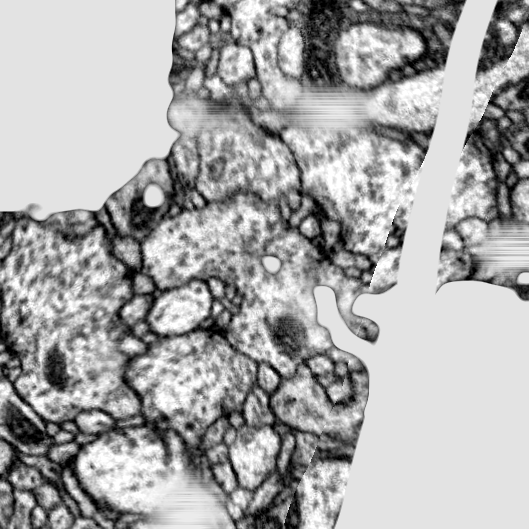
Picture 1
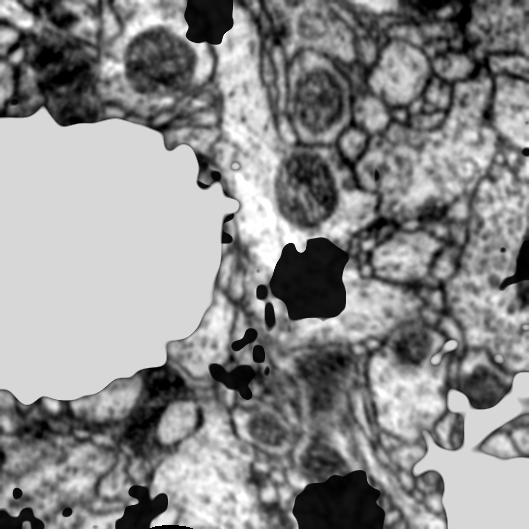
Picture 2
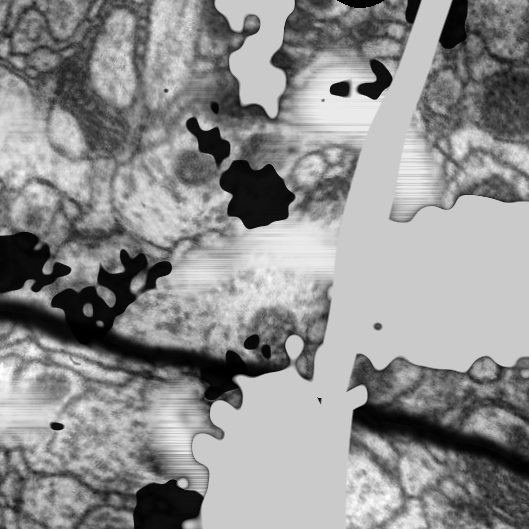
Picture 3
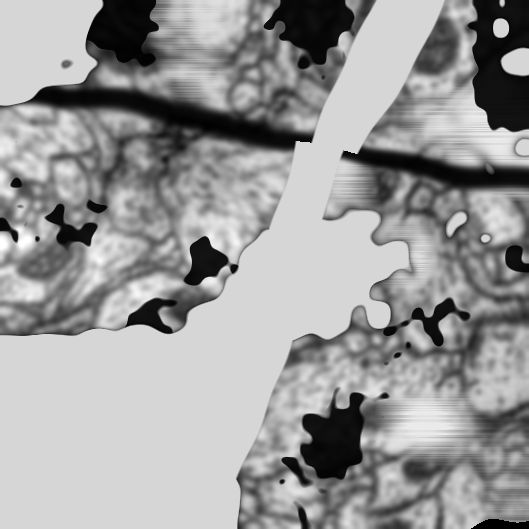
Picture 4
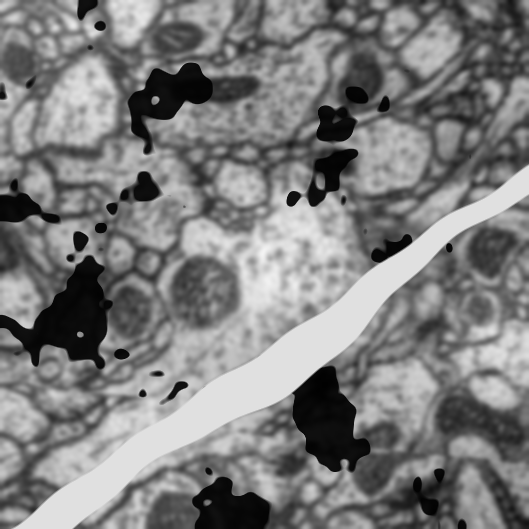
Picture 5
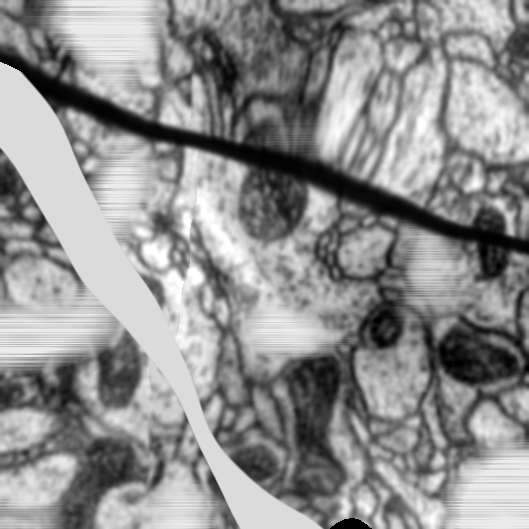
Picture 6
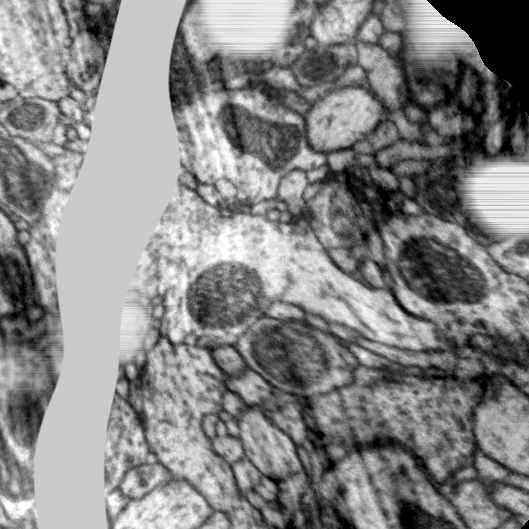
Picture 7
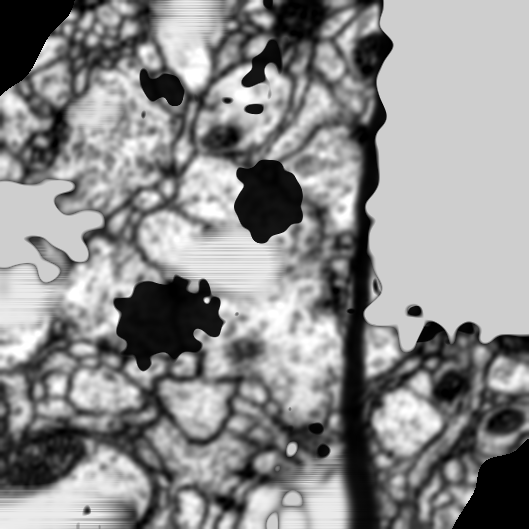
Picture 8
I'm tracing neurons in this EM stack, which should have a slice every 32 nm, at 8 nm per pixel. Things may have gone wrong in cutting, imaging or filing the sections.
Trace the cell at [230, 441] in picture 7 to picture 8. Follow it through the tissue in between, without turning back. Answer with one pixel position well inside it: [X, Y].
[55, 386]

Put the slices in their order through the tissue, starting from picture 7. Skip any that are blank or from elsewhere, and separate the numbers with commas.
7, 6, 2, 5, 3, 4, 1, 8

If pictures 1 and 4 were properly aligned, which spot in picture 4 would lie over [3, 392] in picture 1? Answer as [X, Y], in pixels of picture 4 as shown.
[396, 472]

